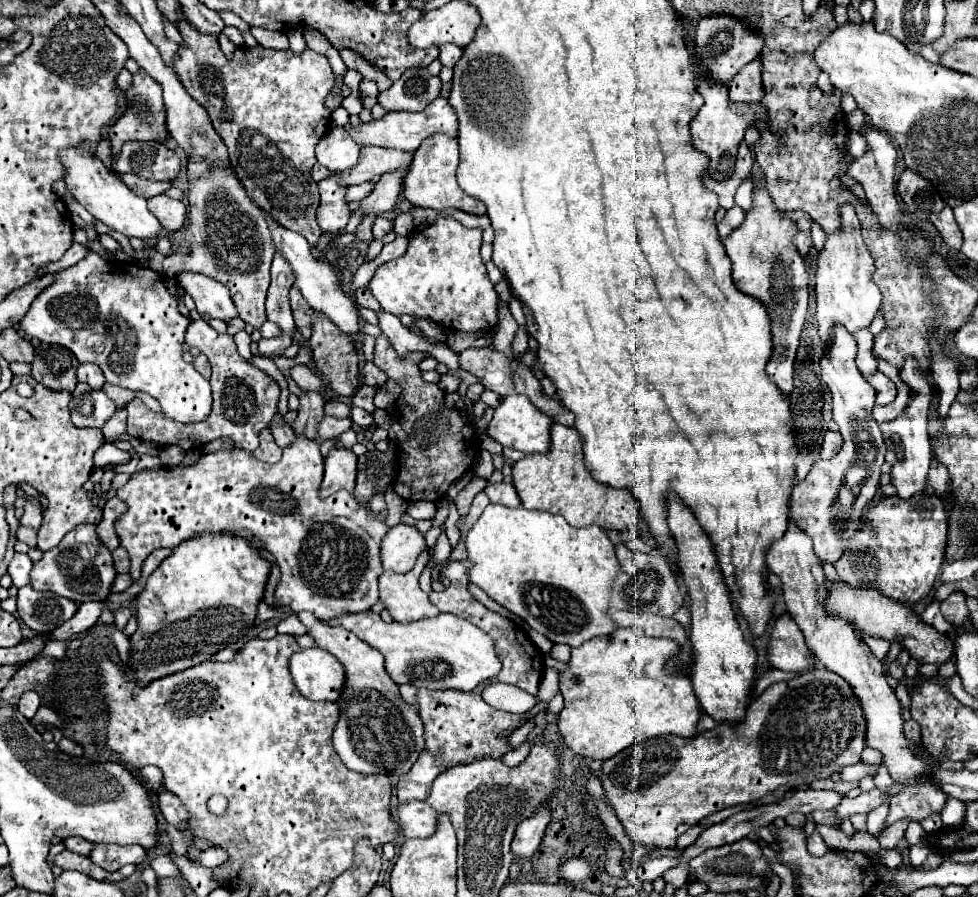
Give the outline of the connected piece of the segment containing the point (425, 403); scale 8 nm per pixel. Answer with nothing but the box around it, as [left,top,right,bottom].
[374,336,480,502]

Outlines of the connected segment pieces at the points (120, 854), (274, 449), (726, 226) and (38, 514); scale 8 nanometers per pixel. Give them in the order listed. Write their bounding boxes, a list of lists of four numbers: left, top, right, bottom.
[[90,844,148,872],[254,428,282,462],[718,206,744,240],[22,496,42,528]]

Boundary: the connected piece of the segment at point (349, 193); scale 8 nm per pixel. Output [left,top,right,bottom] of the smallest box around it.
[345,181,375,203]

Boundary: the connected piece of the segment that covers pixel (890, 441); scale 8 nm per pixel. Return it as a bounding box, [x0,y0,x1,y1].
[882,360,932,500]

